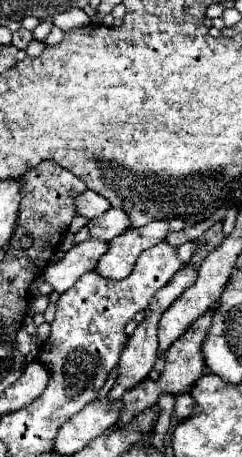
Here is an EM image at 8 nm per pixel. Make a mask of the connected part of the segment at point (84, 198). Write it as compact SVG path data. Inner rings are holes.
M92 190L82 192L82 194L74 200L74 206L76 206L76 212L78 212L80 216L88 218L88 220L104 214L104 212L110 208L110 204L106 202L106 198L102 198L100 194L96 194L96 192L92 192Z

